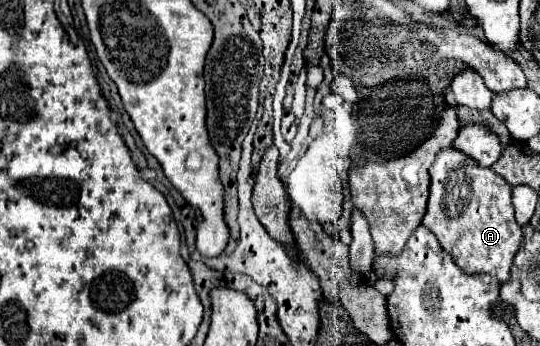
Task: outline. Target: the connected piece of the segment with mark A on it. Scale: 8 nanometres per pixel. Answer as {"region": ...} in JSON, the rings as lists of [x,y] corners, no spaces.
{"region":[[[446,149],[430,167],[430,199],[422,225],[428,227],[440,241],[454,263],[468,275],[488,273],[500,283],[510,279],[512,259],[520,247],[522,231],[514,219],[514,207],[510,201],[512,185],[508,185],[494,171],[476,165],[468,155]]]}

